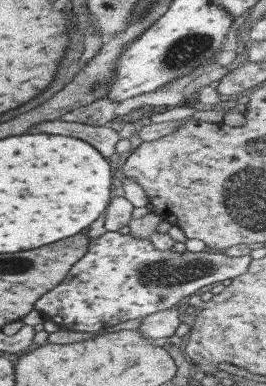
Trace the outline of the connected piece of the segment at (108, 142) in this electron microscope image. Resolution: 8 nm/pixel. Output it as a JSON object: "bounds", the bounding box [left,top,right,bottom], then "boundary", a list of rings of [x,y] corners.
{"bounds":[42,121,120,157],"boundary":[[[64,121],[46,123],[42,133],[68,135],[68,137],[82,139],[82,141],[90,143],[94,149],[98,149],[104,157],[108,157],[108,155],[114,153],[114,143],[120,138],[118,132],[112,128],[105,126],[90,126],[90,124],[87,125],[77,122],[64,123]]]}

